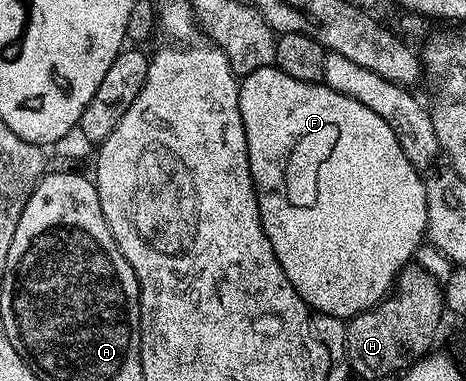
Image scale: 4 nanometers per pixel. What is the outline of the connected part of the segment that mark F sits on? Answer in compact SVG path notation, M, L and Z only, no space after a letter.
M275 64L258 67L258 71L243 74L240 81L238 107L242 115L242 127L246 131L246 151L250 159L250 175L256 188L256 202L260 212L260 222L266 231L266 239L270 239L270 247L274 247L274 255L278 263L282 263L282 271L286 271L286 279L298 291L305 305L316 313L334 315L341 319L351 319L358 314L380 304L396 284L396 274L404 270L405 265L420 249L420 240L425 240L428 224L426 223L426 187L421 170L415 169L406 159L406 151L398 143L398 135L382 119L382 115L374 115L370 107L358 103L358 99L342 95L328 85L315 81L294 79L294 75L286 75L286 71L277 69Z

